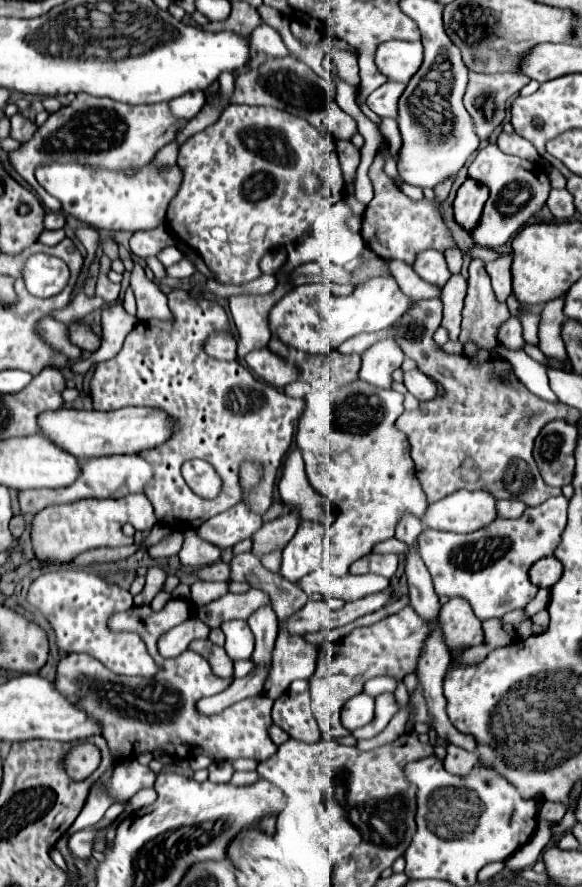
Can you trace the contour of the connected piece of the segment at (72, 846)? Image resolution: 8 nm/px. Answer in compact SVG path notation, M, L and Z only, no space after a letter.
M91 826L91 828L85 828L81 832L75 832L73 836L69 836L69 850L71 850L71 854L77 856L77 858L89 858L93 842L99 836L101 836L99 826Z

